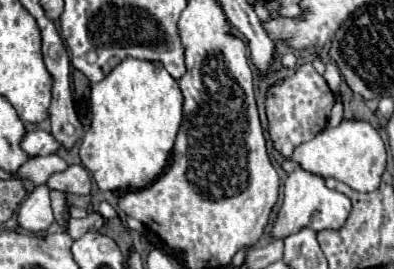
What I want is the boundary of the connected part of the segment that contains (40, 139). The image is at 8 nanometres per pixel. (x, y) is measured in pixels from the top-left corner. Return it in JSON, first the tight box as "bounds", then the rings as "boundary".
{"bounds":[21,131,61,157],"boundary":[[[29,131],[21,143],[23,151],[27,151],[31,157],[37,157],[37,155],[51,155],[51,153],[57,153],[61,143],[57,143],[57,139],[53,139],[51,133],[47,131]]]}

